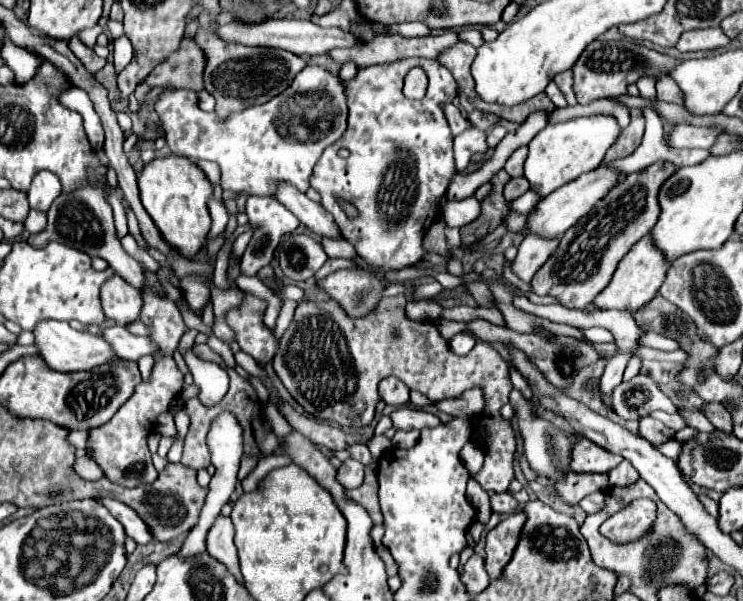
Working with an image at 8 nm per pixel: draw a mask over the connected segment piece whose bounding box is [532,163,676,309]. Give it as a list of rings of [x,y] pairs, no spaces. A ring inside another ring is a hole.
[[[654,163],[646,167],[644,173],[630,173],[620,185],[612,187],[606,199],[600,199],[588,215],[562,235],[558,251],[536,271],[532,291],[536,295],[552,295],[564,307],[572,309],[584,309],[592,303],[592,299],[610,283],[618,261],[654,227],[660,213],[656,199],[658,189],[674,171],[676,167],[672,163]]]

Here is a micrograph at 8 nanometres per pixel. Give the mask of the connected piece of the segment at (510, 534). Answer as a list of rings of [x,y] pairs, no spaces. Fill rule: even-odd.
[[[522,511],[512,513],[486,535],[486,571],[490,579],[500,577],[504,565],[510,561],[524,521],[526,517]]]

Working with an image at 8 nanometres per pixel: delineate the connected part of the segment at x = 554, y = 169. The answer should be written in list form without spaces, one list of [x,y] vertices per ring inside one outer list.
[[[602,113],[588,115],[588,117],[574,117],[566,123],[546,125],[528,143],[530,153],[524,163],[524,177],[530,181],[530,187],[540,189],[538,193],[544,197],[552,193],[556,187],[598,167],[606,151],[616,143],[618,133],[622,133],[618,121],[612,115],[602,115]]]

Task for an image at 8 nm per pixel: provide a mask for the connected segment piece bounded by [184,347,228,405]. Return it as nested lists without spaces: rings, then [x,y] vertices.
[[[192,347],[186,349],[184,361],[186,361],[186,365],[194,377],[194,385],[198,385],[198,389],[200,389],[198,399],[204,405],[216,405],[224,397],[224,393],[228,391],[226,371],[212,361],[200,359]]]

